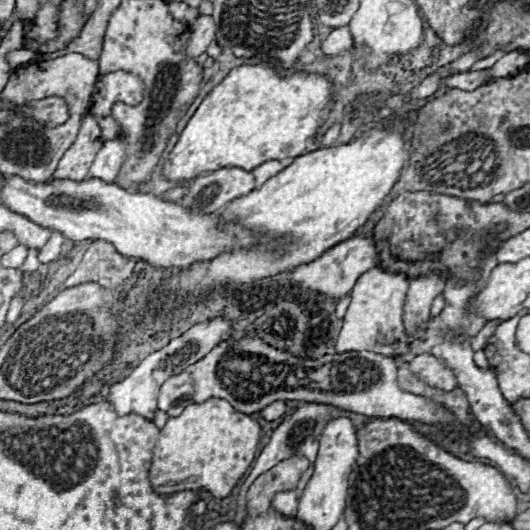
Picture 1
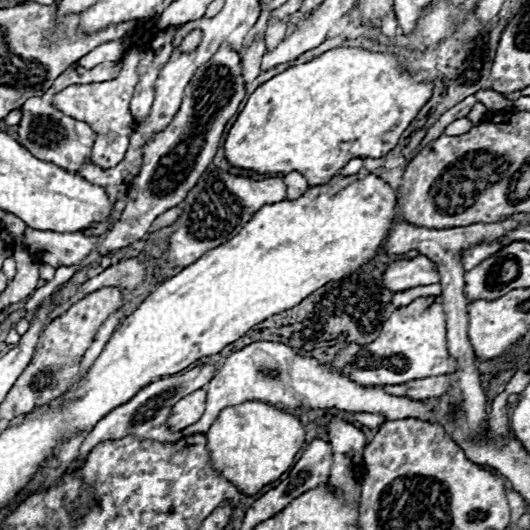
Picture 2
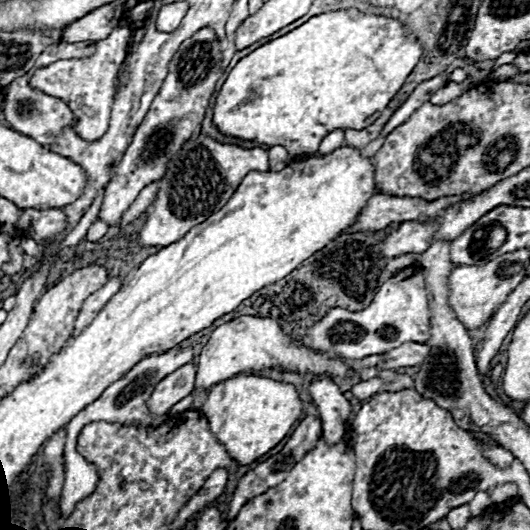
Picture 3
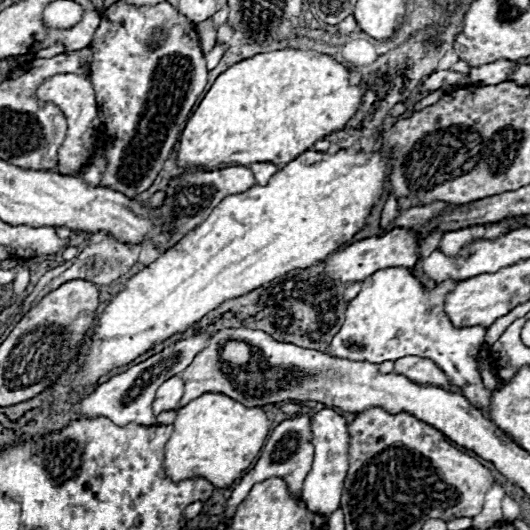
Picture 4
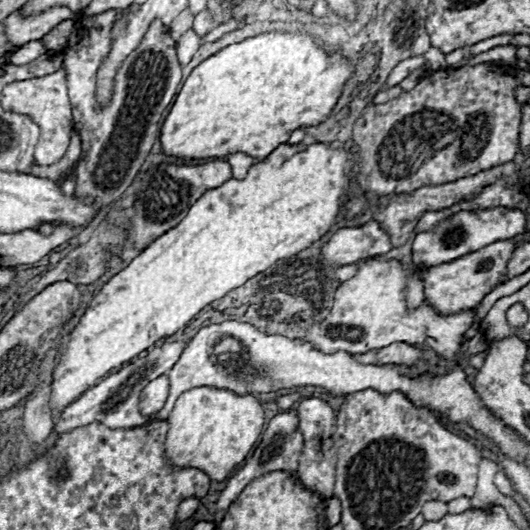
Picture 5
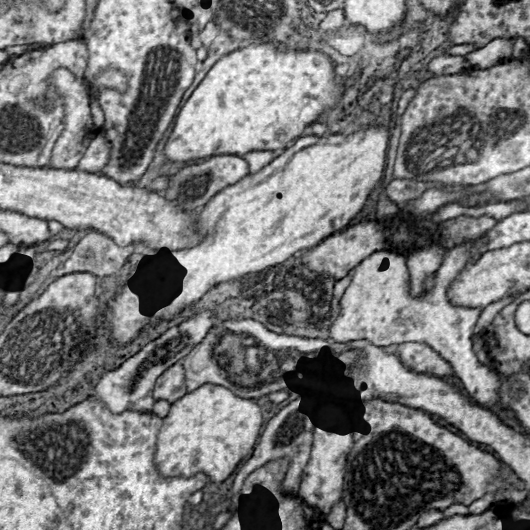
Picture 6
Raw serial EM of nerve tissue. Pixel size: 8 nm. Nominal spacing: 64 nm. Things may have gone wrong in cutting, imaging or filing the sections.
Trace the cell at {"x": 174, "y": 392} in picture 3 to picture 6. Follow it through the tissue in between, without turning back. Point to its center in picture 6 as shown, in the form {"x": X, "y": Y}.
{"x": 170, "y": 388}

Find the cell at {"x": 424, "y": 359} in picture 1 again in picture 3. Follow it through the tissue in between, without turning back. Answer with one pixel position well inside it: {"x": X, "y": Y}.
{"x": 410, "y": 355}

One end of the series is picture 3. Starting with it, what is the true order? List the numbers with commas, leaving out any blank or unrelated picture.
3, 2, 5, 4, 6, 1

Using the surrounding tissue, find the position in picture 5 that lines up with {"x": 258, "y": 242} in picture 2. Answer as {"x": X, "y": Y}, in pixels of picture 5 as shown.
{"x": 206, "y": 223}

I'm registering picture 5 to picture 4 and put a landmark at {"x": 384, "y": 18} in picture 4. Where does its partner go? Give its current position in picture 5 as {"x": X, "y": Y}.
{"x": 355, "y": 5}

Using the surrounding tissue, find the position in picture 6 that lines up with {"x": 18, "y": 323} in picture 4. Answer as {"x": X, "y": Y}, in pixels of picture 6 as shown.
{"x": 14, "y": 315}

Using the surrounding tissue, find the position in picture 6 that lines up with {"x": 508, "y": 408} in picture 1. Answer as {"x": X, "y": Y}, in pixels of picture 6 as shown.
{"x": 506, "y": 392}

